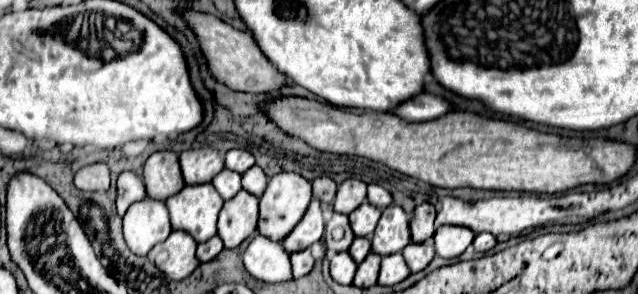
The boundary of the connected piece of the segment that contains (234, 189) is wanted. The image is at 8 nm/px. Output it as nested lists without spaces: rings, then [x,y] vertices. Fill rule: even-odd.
[[[224,169],[222,173],[218,173],[218,175],[214,177],[212,185],[214,185],[216,191],[222,195],[222,199],[232,199],[232,197],[242,189],[240,179],[242,179],[240,173],[234,173],[234,171],[230,171],[230,169]]]

